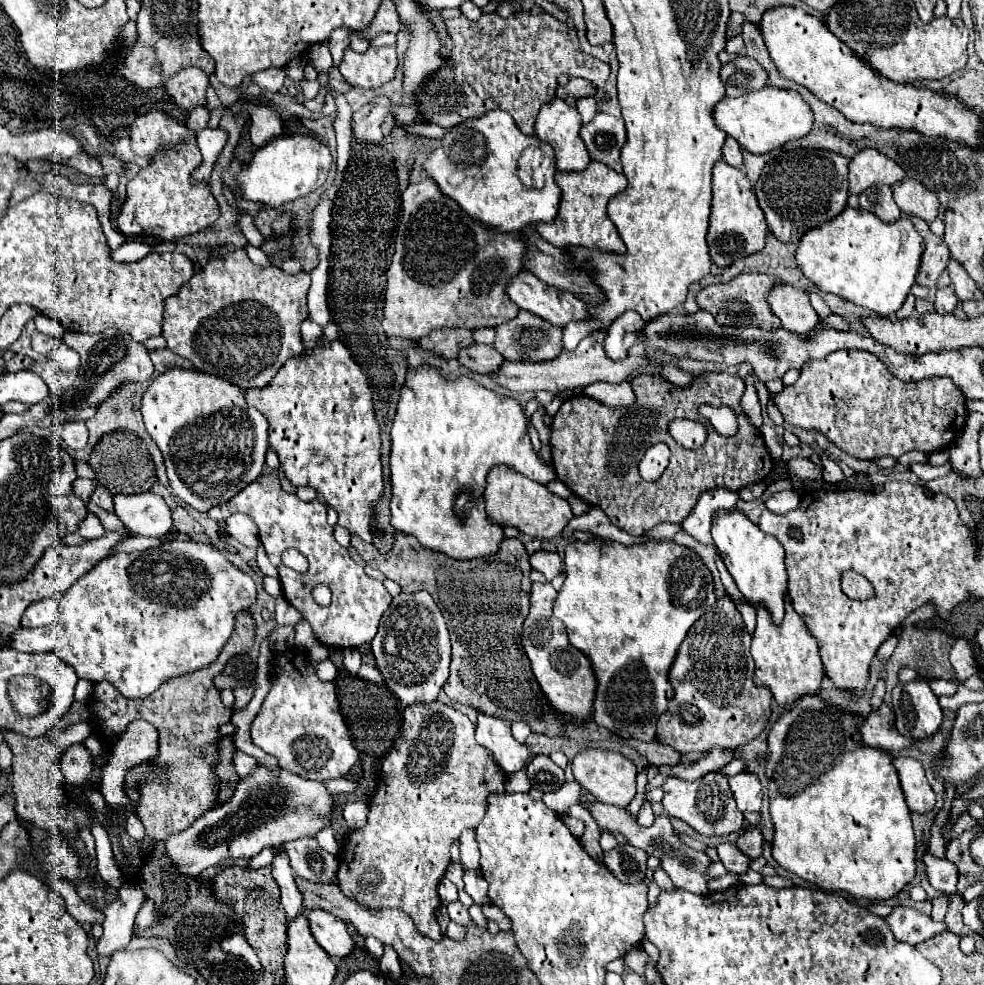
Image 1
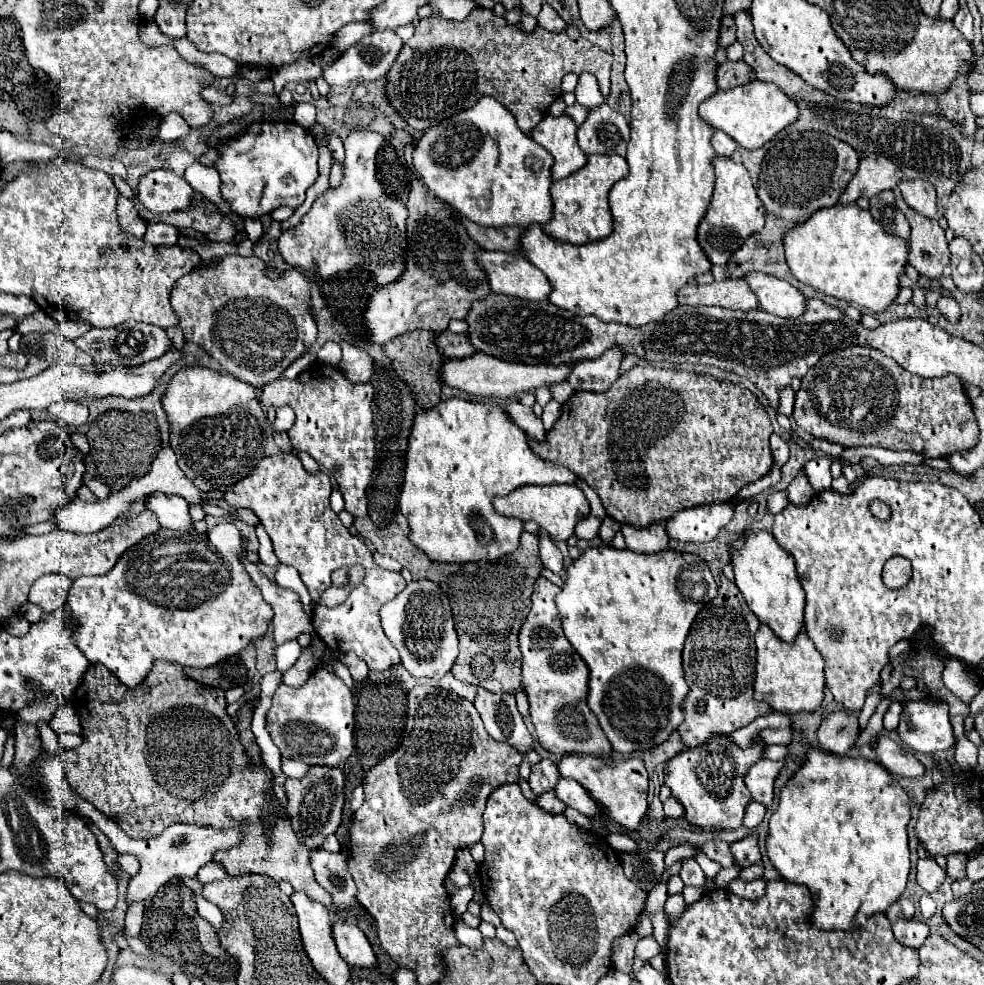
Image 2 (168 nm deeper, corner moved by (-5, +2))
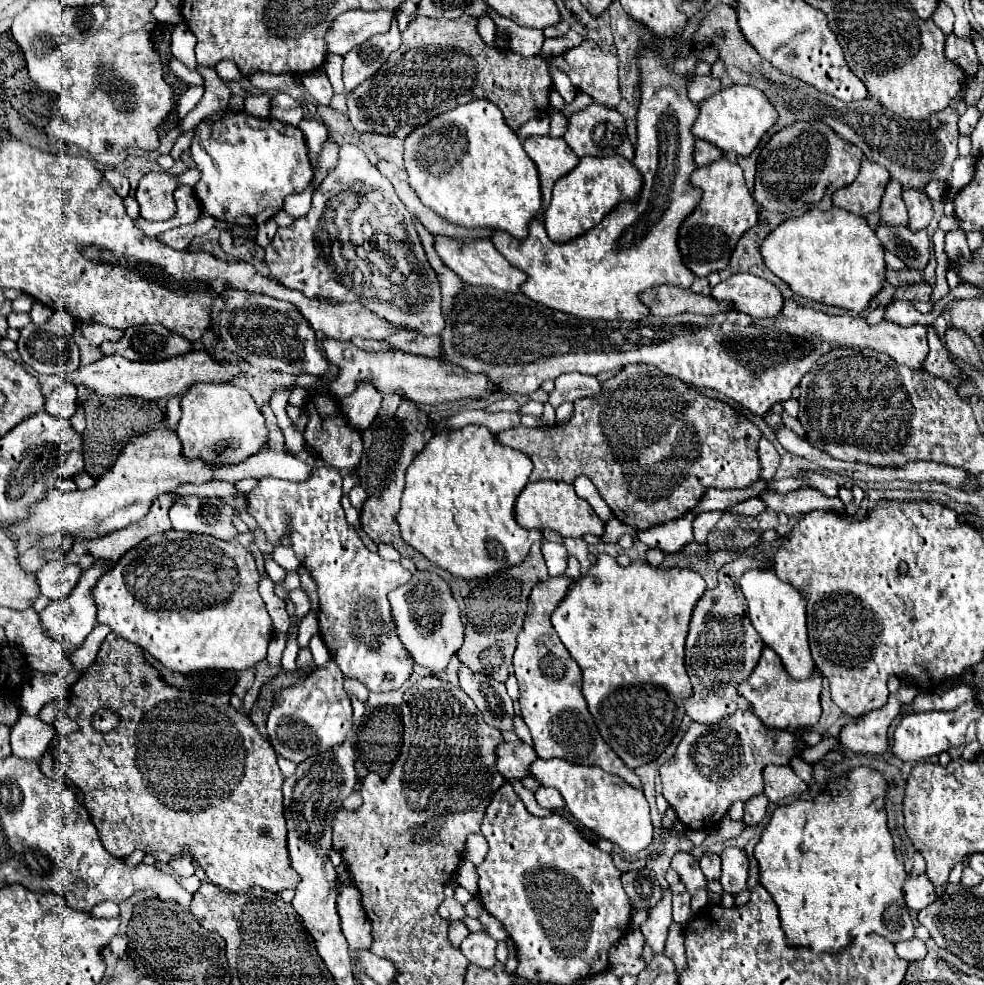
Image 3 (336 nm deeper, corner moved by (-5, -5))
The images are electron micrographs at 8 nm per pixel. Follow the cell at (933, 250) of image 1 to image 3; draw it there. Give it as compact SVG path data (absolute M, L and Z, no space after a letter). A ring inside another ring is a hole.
M891 177L889 183L885 185L885 193L881 199L881 223L883 225L897 225L897 223L907 223L907 211L905 211L905 203L901 199L901 185Z

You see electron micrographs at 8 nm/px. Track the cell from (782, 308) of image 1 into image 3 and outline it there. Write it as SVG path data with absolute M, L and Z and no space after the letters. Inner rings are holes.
M751 273L731 275L729 279L711 287L715 301L727 301L737 311L753 319L771 319L783 309L783 297L779 289L761 277Z

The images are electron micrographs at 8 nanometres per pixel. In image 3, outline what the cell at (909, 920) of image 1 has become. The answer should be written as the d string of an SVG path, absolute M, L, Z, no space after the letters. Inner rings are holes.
M917 937L911 939L911 941L907 941L907 943L897 943L897 945L895 945L895 951L897 951L897 955L899 955L901 959L907 959L909 963L923 959L925 953L927 953L925 943L919 941Z

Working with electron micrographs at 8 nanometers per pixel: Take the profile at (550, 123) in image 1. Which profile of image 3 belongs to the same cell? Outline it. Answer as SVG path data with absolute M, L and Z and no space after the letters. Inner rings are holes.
M549 135L527 137L523 141L523 147L525 147L527 155L533 159L533 163L537 165L537 171L539 171L543 205L537 211L537 215L543 217L543 213L549 207L551 189L553 189L555 181L561 179L563 175L567 175L579 163L579 157L571 151L571 147L567 143L563 143L561 137L557 137L557 139L549 137Z

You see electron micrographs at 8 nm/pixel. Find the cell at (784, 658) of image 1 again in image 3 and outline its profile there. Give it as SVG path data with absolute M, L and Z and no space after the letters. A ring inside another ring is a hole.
M765 647L763 655L753 669L753 673L739 685L739 693L751 703L753 713L765 723L769 729L809 729L813 727L821 717L821 705L819 705L819 693L821 693L821 673L815 671L815 675L807 681L793 681L787 671L783 671L783 665L779 663L779 657Z

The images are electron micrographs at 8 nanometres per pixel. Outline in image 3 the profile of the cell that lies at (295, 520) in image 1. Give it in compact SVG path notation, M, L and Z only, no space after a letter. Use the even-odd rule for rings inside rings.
M313 467L313 473L307 481L295 483L295 481L283 481L273 477L259 479L257 487L247 493L247 511L257 519L257 523L263 527L263 531L269 537L269 543L275 547L281 539L281 535L287 531L285 519L289 519L289 535L293 541L293 549L305 569L309 569L317 581L317 595L319 595L319 629L321 637L333 657L333 661L339 665L345 677L359 679L369 691L373 693L387 693L393 689L399 689L413 673L413 659L409 657L405 645L395 633L395 623L391 617L391 605L387 599L387 593L395 587L407 583L411 573L401 567L399 561L387 561L381 559L377 553L369 551L357 529L347 523L343 507L341 507L341 475L333 467Z

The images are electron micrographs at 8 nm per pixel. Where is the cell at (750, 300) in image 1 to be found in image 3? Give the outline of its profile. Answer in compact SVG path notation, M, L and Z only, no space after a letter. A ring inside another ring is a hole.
M653 287L639 293L639 299L649 307L651 315L677 315L677 313L699 313L699 315L715 315L715 311L731 311L727 303L715 303L715 299L693 293L691 289L681 287Z

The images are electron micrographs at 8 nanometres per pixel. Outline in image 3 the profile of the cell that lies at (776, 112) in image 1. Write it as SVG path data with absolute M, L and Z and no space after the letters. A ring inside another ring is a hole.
M729 85L699 103L699 115L697 115L691 131L697 139L715 143L715 147L721 149L723 153L733 151L735 155L747 157L757 147L761 135L775 123L775 119L777 119L775 107L755 87Z

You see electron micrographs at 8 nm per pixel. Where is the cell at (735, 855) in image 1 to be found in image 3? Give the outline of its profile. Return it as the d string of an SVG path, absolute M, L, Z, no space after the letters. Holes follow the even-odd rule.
M705 851L701 855L701 859L699 859L699 867L701 867L701 871L703 871L703 875L705 875L707 881L719 879L719 867L721 867L721 863L719 863L719 855L717 853Z

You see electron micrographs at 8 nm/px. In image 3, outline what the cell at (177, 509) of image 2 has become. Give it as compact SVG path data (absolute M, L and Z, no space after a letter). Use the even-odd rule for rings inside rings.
M183 497L171 507L169 517L173 529L189 533L207 533L223 541L235 539L239 533L233 527L235 509L219 497Z

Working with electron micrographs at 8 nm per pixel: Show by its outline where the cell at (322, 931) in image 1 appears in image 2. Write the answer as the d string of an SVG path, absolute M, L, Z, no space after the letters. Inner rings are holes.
M343 920L333 922L333 940L341 958L347 964L361 968L377 966L377 958L371 950L371 944L355 924L347 924Z

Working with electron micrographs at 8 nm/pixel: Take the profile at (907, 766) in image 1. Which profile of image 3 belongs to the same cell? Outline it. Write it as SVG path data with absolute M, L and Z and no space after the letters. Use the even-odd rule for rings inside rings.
M901 681L901 689L889 697L887 705L863 715L863 719L847 723L839 733L839 743L855 753L881 755L889 749L887 729L899 717L899 707L903 703L911 703L915 695L915 685L911 685L909 681Z

